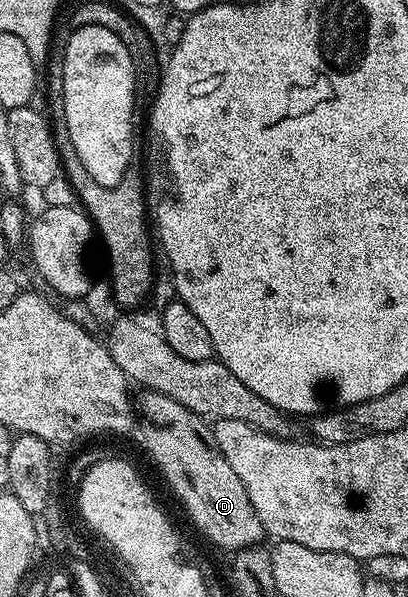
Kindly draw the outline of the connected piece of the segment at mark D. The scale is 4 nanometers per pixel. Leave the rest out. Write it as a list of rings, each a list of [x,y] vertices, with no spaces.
[[[148,390],[140,394],[135,402],[135,414],[141,440],[196,528],[211,543],[228,552],[258,545],[265,536],[260,518],[249,503],[237,472],[212,443],[204,421],[164,394]]]

